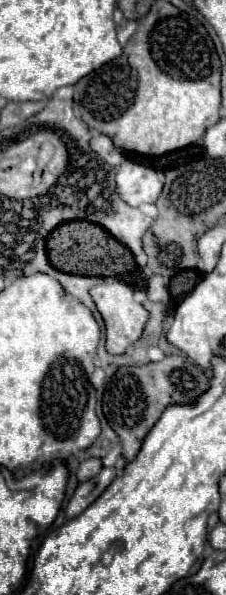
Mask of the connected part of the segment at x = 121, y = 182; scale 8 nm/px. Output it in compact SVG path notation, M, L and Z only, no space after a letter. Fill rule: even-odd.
M124 161L116 169L116 193L132 207L156 203L162 191L165 175L162 170Z

